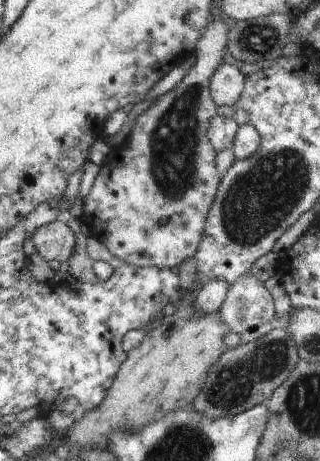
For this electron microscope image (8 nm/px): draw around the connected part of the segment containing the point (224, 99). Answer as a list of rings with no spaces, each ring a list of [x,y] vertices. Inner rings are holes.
[[[223,62],[210,79],[210,96],[216,107],[234,107],[243,93],[245,80],[237,66]]]

